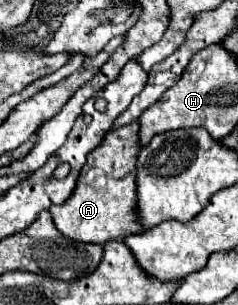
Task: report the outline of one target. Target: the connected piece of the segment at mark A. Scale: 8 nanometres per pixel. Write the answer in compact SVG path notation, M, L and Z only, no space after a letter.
M134 121L110 131L102 145L88 155L70 199L50 209L60 233L74 241L104 245L110 239L124 239L144 231L144 225L140 225L136 217L136 159L140 153L138 129L140 123Z

